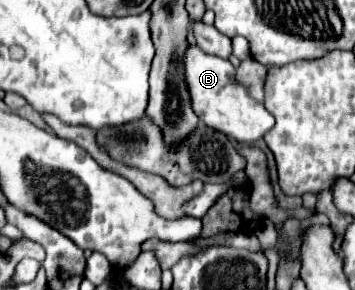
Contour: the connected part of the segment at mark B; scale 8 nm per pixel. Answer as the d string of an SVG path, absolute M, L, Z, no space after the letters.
M190 44L186 52L188 54L184 54L184 78L186 78L192 110L200 118L200 122L232 136L240 144L254 144L256 140L260 140L274 126L274 118L272 114L268 114L264 104L252 100L248 92L240 84L236 84L234 80L236 68L224 58L208 56L194 44Z

